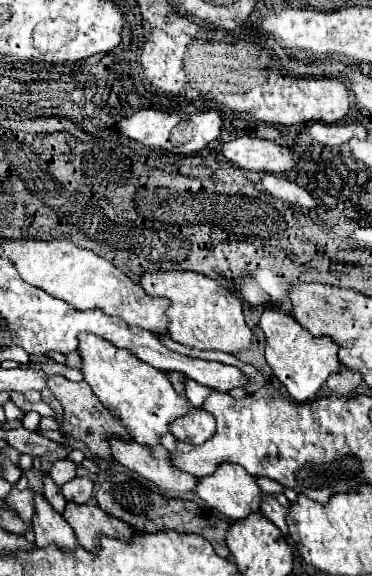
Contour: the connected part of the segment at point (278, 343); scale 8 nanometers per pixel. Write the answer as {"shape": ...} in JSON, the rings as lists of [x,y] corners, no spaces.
{"shape":[[[265,310],[261,320],[259,320],[261,330],[267,336],[267,348],[265,348],[265,358],[275,376],[281,380],[281,384],[287,388],[291,398],[295,402],[307,402],[311,400],[319,388],[325,384],[325,380],[331,374],[339,372],[339,360],[337,360],[337,344],[327,338],[315,338],[311,336],[293,316],[283,314],[279,310]]]}

